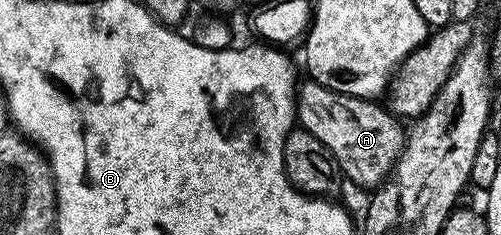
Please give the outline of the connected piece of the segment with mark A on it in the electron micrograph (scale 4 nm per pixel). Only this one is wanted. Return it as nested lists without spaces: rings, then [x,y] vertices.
[[[306,80],[296,90],[296,118],[301,129],[312,132],[328,148],[345,177],[347,174],[356,185],[369,188],[381,186],[390,177],[407,135],[403,123],[385,105],[378,104],[369,98],[329,90],[313,80]]]

